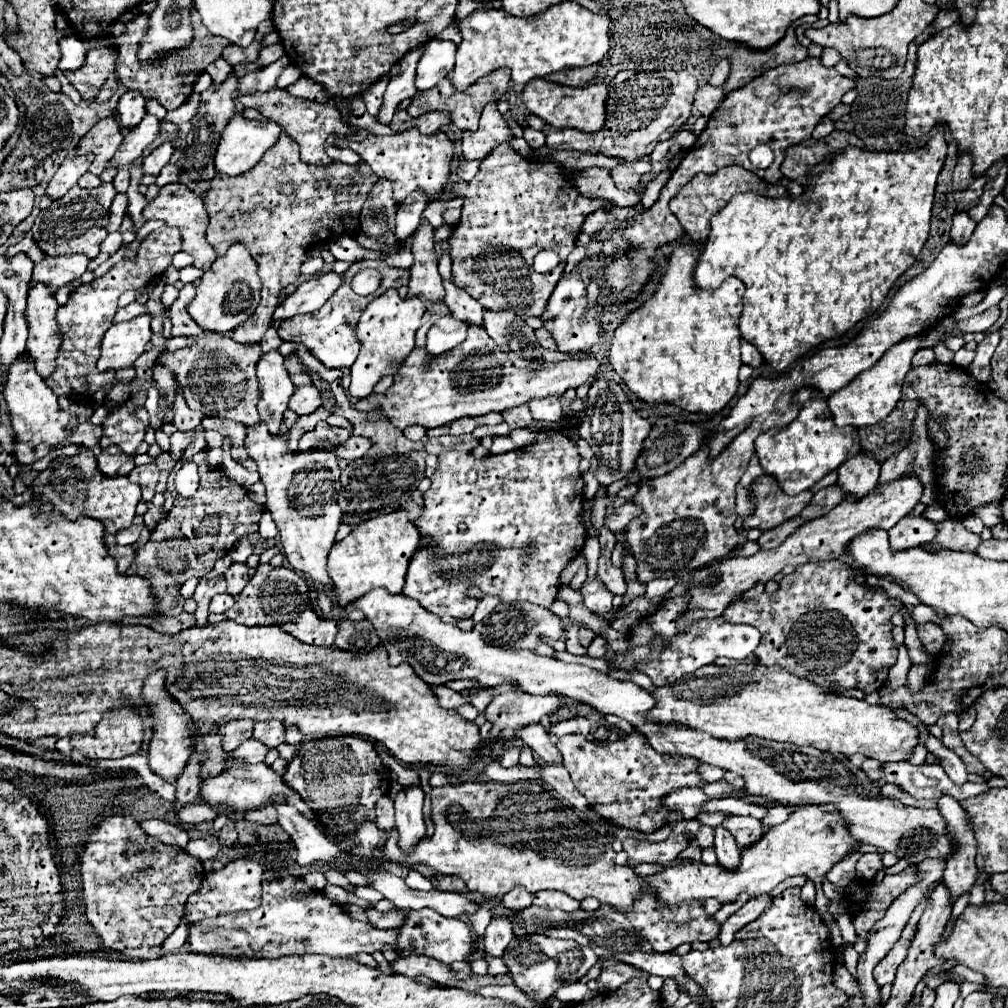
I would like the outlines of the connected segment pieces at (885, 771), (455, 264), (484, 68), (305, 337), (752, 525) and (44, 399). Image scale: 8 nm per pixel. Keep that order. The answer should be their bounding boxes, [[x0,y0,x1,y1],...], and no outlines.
[[882,763,990,801],[450,143,606,317],[450,1,610,91],[278,261,376,369],[744,475,812,531],[4,355,80,449]]

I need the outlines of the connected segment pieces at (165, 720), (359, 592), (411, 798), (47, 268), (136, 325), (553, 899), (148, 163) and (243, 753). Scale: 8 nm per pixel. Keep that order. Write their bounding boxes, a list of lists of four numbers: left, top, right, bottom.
[[144,671,194,783],[328,511,420,607],[396,787,426,853],[32,255,90,293],[98,315,152,371],[532,891,580,911],[142,143,174,185],[228,739,268,765]]

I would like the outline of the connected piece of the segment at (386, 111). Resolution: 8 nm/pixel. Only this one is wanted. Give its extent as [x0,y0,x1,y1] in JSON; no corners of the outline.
[376,49,422,125]

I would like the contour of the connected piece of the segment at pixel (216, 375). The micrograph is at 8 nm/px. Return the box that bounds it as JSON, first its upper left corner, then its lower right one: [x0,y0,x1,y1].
[156,337,262,427]

